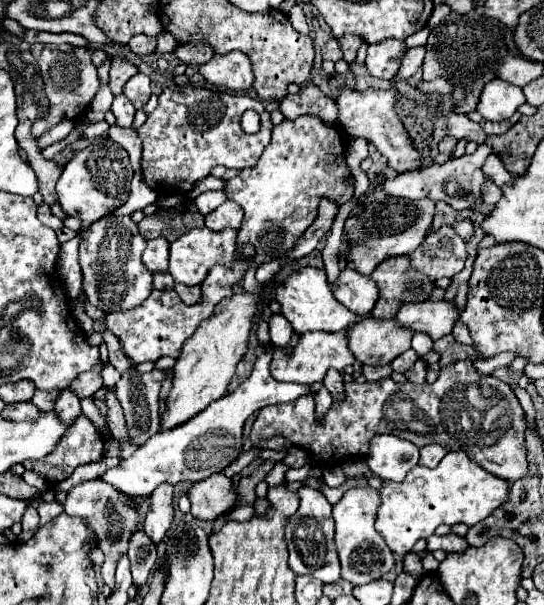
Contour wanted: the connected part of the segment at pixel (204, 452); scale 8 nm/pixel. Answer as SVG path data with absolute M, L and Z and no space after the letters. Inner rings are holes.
M261 345L257 347L255 353L257 353L257 361L251 377L245 379L233 393L227 393L225 397L213 401L203 413L197 413L187 423L167 431L159 431L155 437L143 443L135 455L123 459L113 469L107 469L107 473L101 475L101 479L115 485L115 489L119 489L129 497L151 497L153 489L159 487L161 483L171 483L171 485L177 485L179 481L195 483L213 473L221 473L227 465L231 465L241 455L241 447L243 447L241 431L243 431L243 423L251 413L263 409L265 405L289 403L309 393L307 385L279 383L271 377L269 361L273 353L273 345Z

